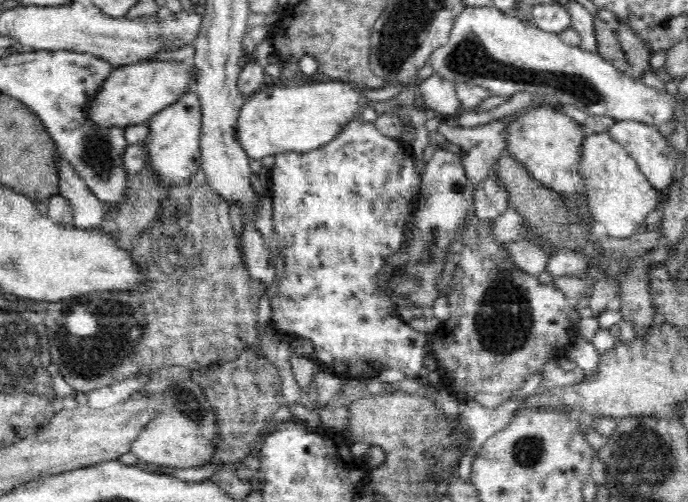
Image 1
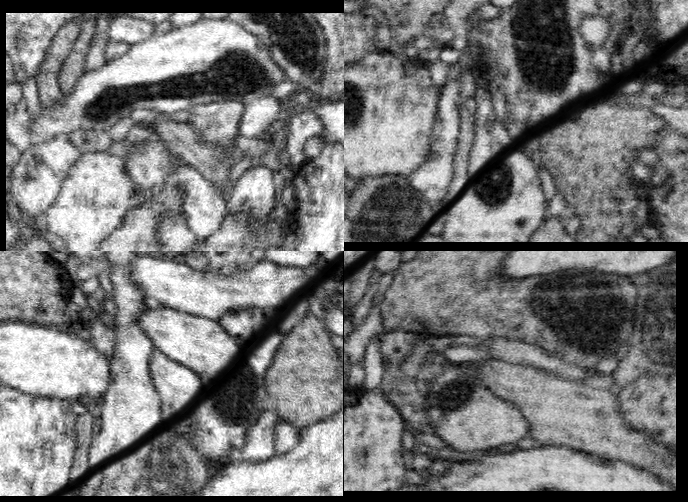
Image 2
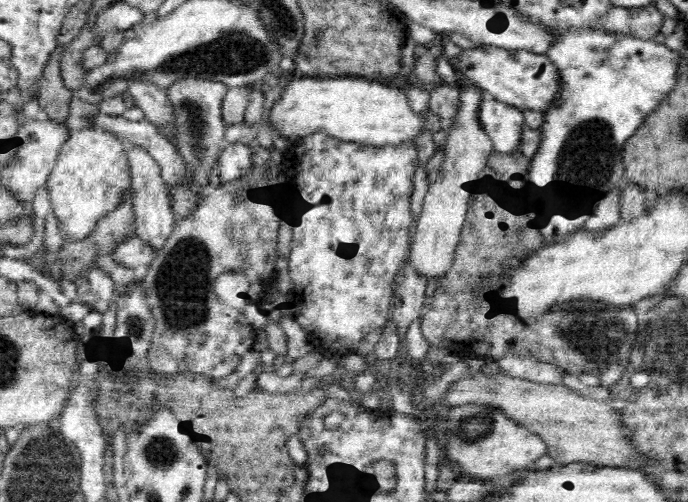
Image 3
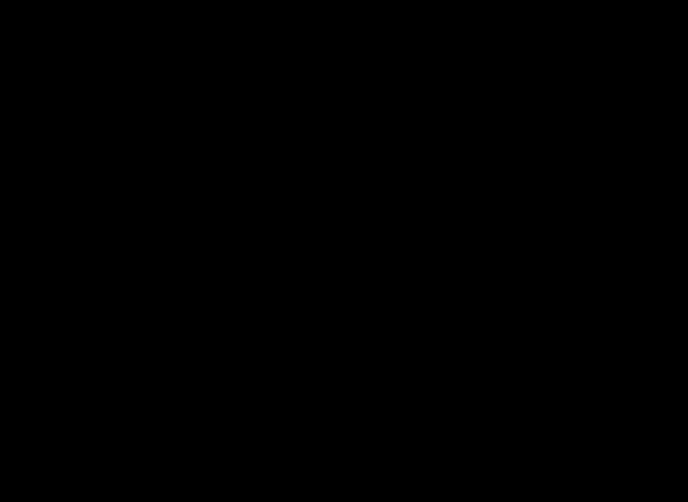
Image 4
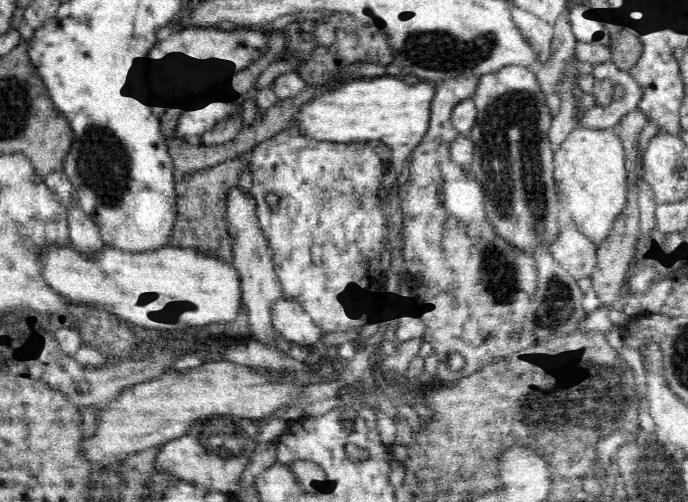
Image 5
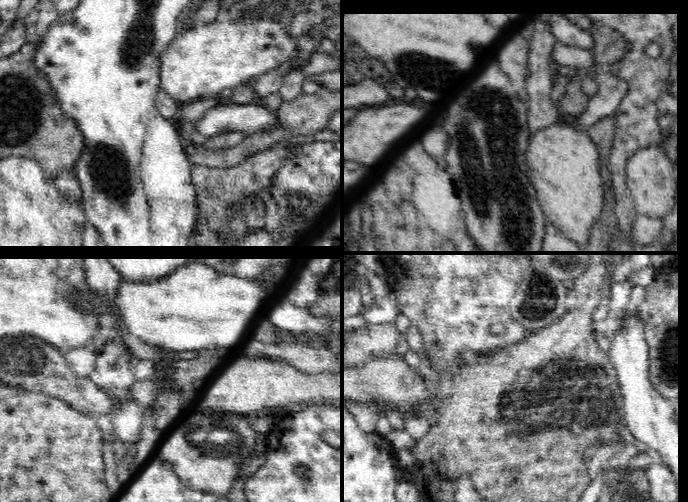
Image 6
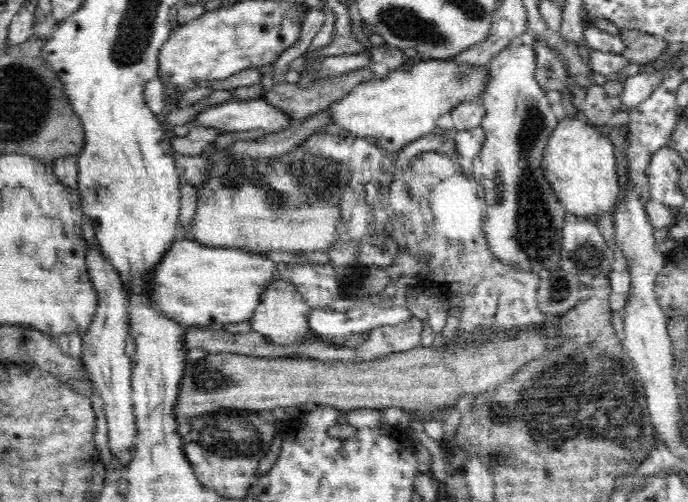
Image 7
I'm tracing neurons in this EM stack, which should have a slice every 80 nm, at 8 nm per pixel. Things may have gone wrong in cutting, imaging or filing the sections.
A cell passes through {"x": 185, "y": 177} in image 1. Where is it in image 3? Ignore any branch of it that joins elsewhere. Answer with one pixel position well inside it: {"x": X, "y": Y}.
{"x": 503, "y": 124}

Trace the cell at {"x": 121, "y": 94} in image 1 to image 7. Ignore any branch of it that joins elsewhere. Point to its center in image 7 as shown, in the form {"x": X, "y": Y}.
{"x": 252, "y": 34}

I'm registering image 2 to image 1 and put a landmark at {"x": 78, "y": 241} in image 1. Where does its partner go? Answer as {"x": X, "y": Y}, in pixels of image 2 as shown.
{"x": 269, "y": 474}

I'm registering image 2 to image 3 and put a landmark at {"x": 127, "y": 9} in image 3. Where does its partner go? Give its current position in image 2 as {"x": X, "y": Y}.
{"x": 126, "y": 22}

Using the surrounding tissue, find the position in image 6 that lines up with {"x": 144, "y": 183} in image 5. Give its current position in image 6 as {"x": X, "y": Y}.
{"x": 157, "y": 189}

